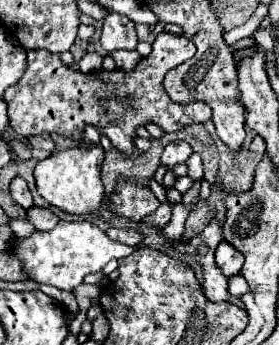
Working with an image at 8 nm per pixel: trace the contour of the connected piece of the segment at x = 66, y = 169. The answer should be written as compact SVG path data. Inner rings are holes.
M93 146L91 150L69 148L63 152L53 152L49 158L41 160L35 166L35 184L37 192L51 204L69 214L91 214L103 206L105 190L99 178L103 162L103 148Z

